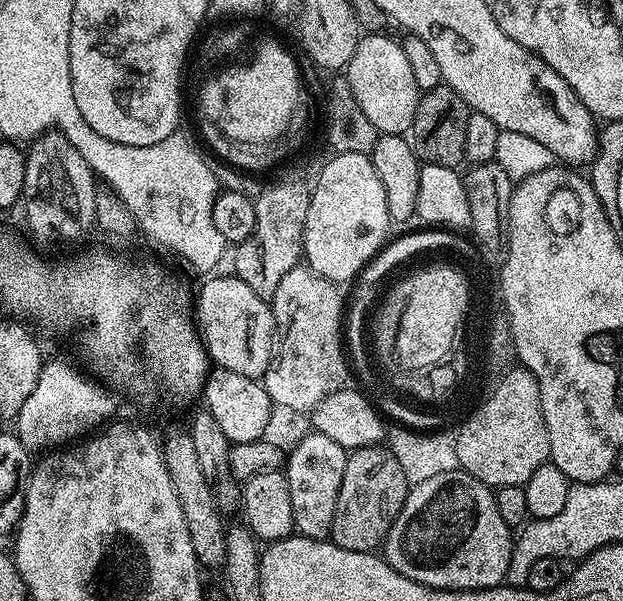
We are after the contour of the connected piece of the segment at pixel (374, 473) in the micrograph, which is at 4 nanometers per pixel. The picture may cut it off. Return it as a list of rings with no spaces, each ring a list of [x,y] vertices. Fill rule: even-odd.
[[[385,445],[348,452],[343,485],[339,485],[339,501],[335,505],[331,541],[343,549],[376,552],[384,544],[395,517],[399,517],[409,489],[402,466]]]

